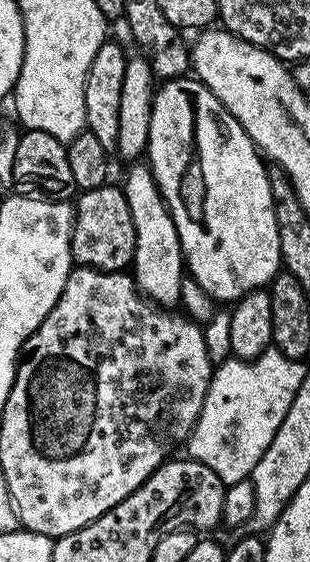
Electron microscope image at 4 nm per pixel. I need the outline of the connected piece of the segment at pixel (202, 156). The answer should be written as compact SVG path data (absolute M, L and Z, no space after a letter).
M185 75L165 80L161 85L164 86L161 89L159 86L152 94L146 164L152 168L174 219L187 272L213 301L235 303L250 291L271 285L282 269L269 166L238 119L226 111L221 101L199 79Z

